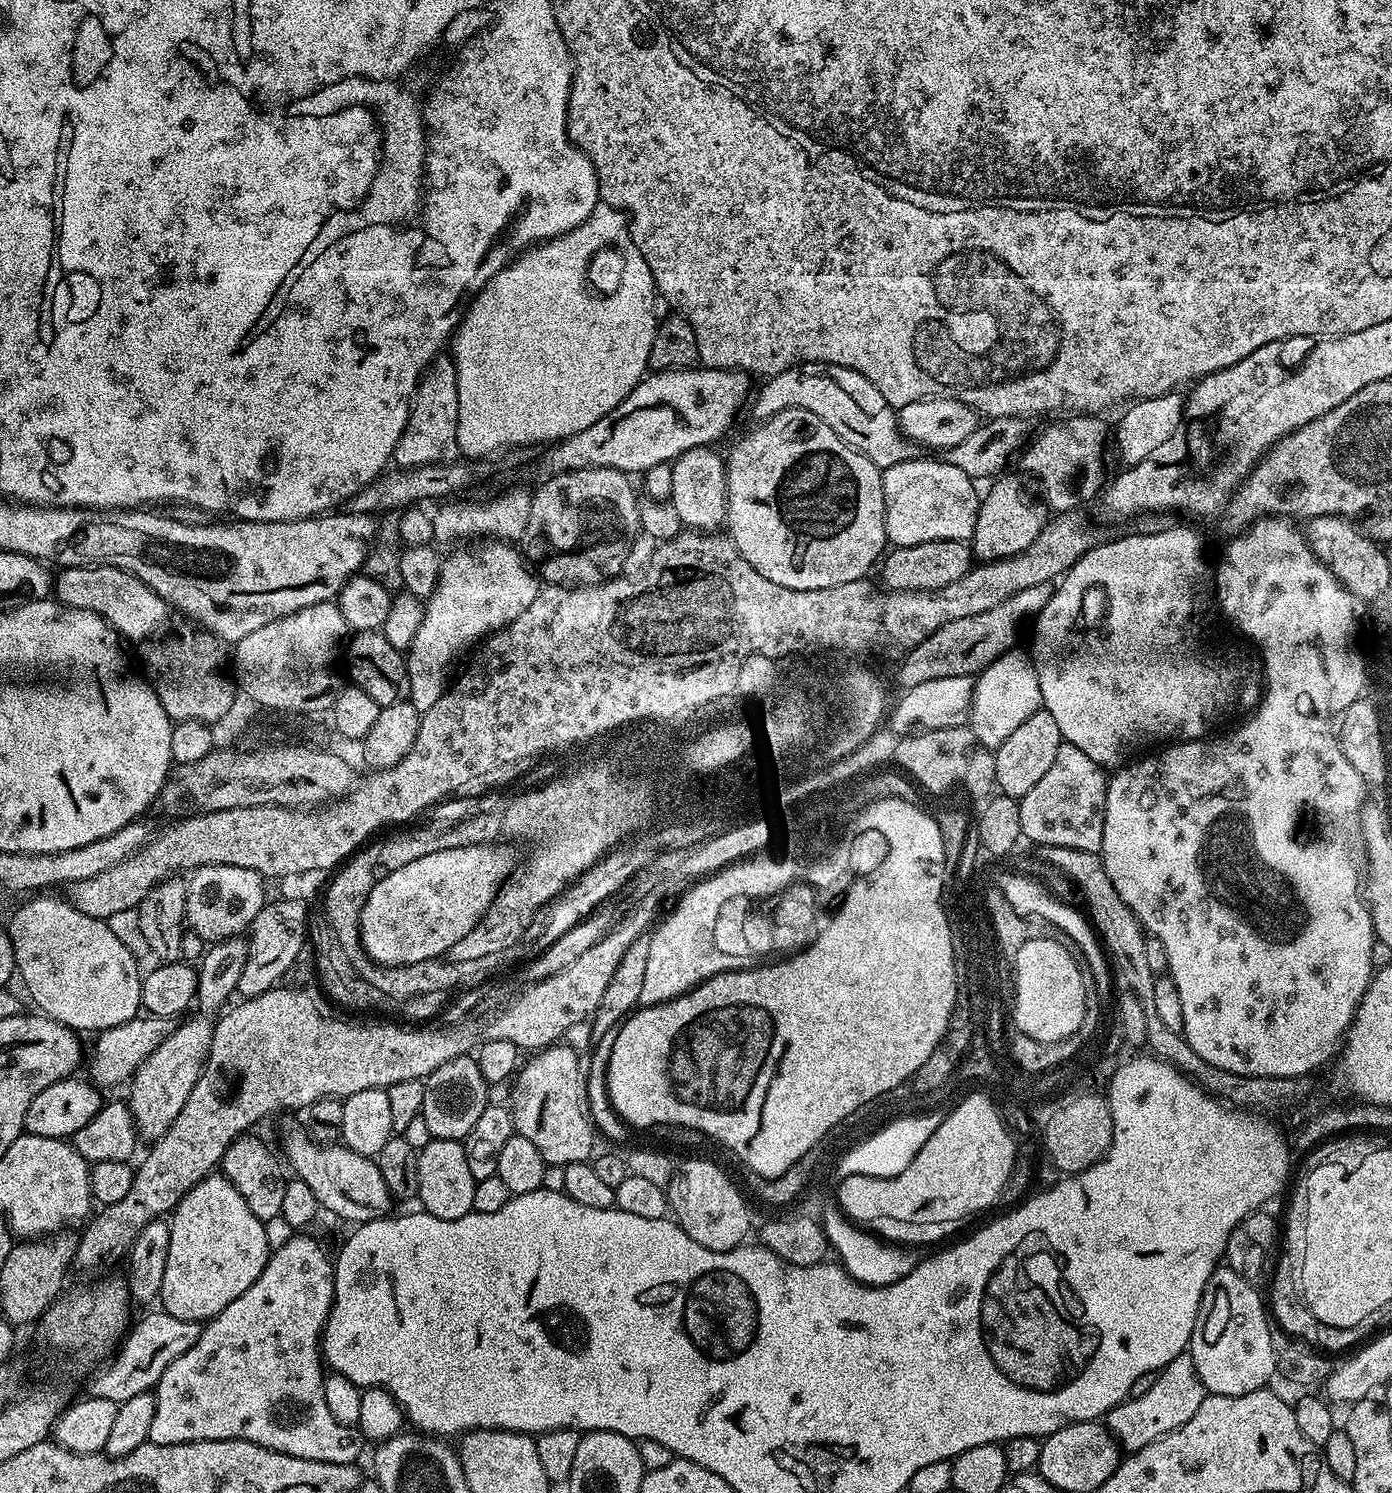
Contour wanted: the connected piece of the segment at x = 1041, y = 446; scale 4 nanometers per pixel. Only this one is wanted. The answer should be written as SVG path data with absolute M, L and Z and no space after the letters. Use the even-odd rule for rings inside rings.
M1072 414L1068 420L1048 424L1040 433L1031 437L1030 443L1019 457L1023 471L1029 477L1037 476L1044 487L1043 499L1053 513L1079 509L1080 504L1101 495L1104 480L1104 443L1109 443L1110 428L1096 414ZM1032 475L1032 476L1031 476ZM1101 487L1101 488L1100 488Z

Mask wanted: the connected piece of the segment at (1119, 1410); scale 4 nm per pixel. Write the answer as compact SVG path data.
M1185 1350L1160 1369L1154 1386L1150 1386L1142 1398L1129 1398L1111 1408L1106 1417L1106 1427L1116 1437L1121 1449L1129 1453L1137 1452L1167 1432L1173 1432L1175 1428L1190 1422L1190 1418L1194 1418L1194 1410L1202 1406L1205 1395L1206 1389L1194 1366L1191 1351Z

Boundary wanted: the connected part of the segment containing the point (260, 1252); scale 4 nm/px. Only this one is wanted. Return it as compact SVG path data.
M222 1174L207 1176L198 1182L182 1198L182 1202L170 1216L170 1250L167 1255L166 1272L158 1299L161 1309L174 1318L207 1322L217 1316L234 1298L246 1294L250 1286L268 1265L270 1249L266 1240L264 1221L250 1214L246 1198L234 1190L234 1186Z

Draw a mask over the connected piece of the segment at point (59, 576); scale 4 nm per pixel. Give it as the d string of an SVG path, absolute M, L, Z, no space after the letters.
M105 564L87 568L61 567L54 576L54 596L61 604L98 614L125 641L144 642L155 637L159 633L156 631L167 622L170 615L166 601L154 590L150 590L146 582L126 570Z

